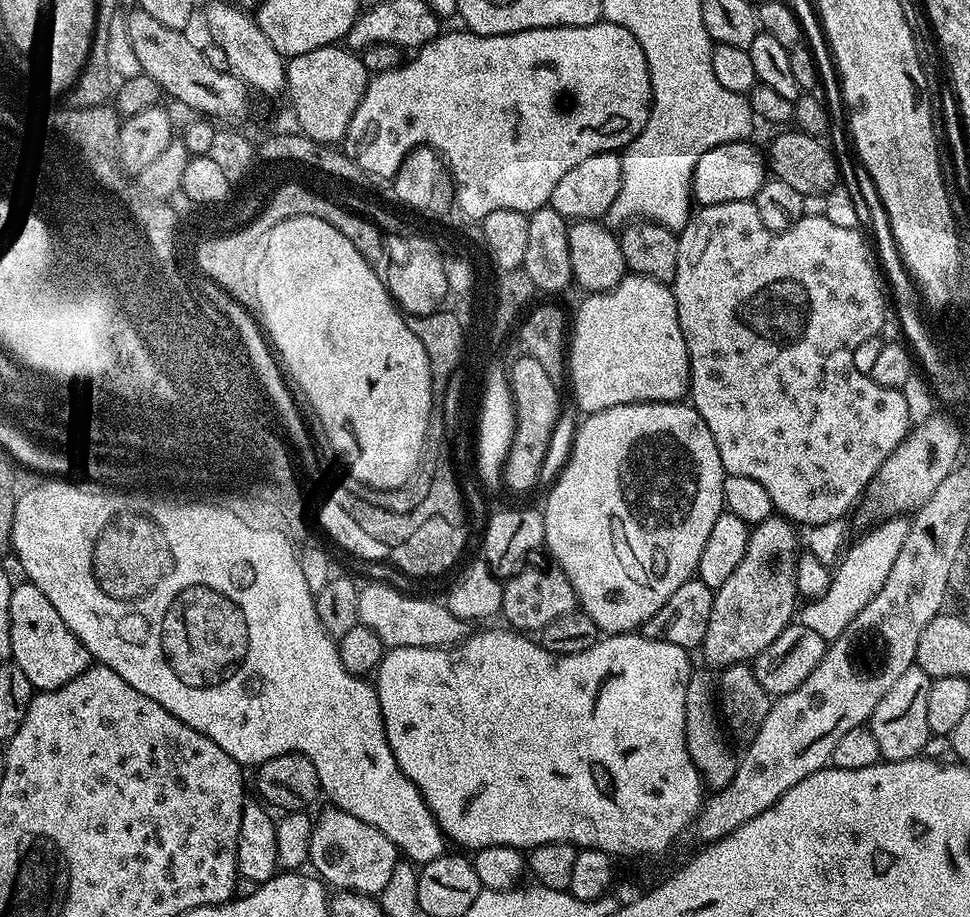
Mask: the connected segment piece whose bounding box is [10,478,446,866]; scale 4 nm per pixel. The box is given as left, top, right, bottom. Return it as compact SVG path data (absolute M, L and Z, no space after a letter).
M44 478L33 488L19 493L14 506L12 518L11 551L16 551L16 560L25 572L27 583L38 586L46 598L50 598L50 606L58 610L62 622L70 626L72 633L86 646L89 657L95 663L104 664L118 678L130 682L138 694L146 694L146 698L154 698L158 706L170 710L186 726L198 730L206 738L210 738L230 758L237 760L241 766L259 766L270 758L278 758L282 754L297 752L310 762L314 762L314 770L318 770L321 793L329 796L331 803L346 814L354 814L354 818L362 818L366 826L374 826L374 830L382 830L390 842L396 844L401 853L404 852L413 865L423 866L434 862L434 858L445 855L446 837L438 826L434 814L426 806L418 786L402 774L398 762L388 745L382 710L378 702L378 694L371 683L367 684L364 676L355 676L342 666L340 649L337 641L324 629L316 613L316 597L313 585L306 582L302 574L300 557L291 540L282 533L270 528L256 528L242 522L230 510L221 508L216 502L193 502L179 504L176 500L167 500L164 496L151 496L148 490L121 490L116 486L105 486L99 482L77 482L72 478Z

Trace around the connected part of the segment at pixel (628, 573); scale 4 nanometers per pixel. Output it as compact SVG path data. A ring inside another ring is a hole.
M691 403L675 404L623 404L607 408L601 412L585 415L579 421L576 438L573 442L572 454L563 472L551 485L548 501L542 507L544 517L544 544L553 556L555 567L560 568L570 578L570 586L576 591L579 607L604 634L632 634L643 629L644 623L682 586L682 582L696 576L698 558L702 558L702 546L706 546L706 538L710 538L710 530L714 530L714 522L718 522L720 513L725 511L722 486L726 473L722 466L722 458L718 458L718 446L714 446L714 434L710 434L710 426L702 422L702 414L693 408Z

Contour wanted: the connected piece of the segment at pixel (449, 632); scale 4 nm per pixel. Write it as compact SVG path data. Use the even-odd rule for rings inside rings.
M368 582L360 588L358 594L359 623L365 624L388 648L405 648L406 646L422 646L423 648L450 648L465 639L469 635L469 625L458 619L443 603L435 604L435 599L422 596L410 596L391 588L389 584L377 584Z

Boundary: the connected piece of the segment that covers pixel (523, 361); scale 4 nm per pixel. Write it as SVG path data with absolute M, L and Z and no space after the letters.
M530 354L517 355L510 364L510 387L512 407L515 408L515 432L508 456L505 458L507 480L510 481L507 491L524 492L535 489L540 476L540 467L546 456L550 438L560 416L562 397L561 389L546 374L546 369L538 363L538 358Z

